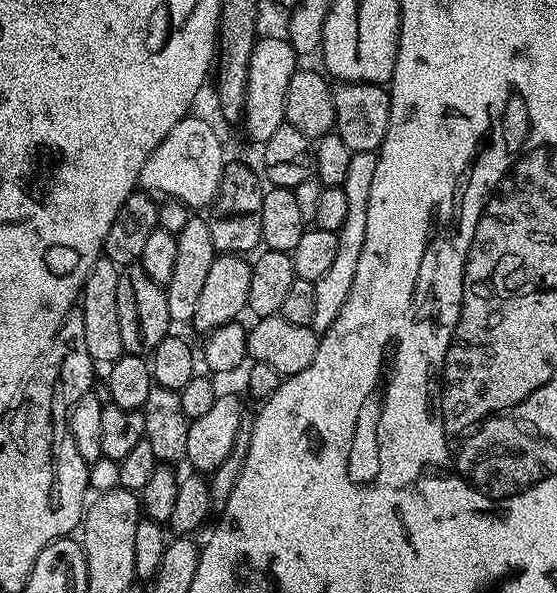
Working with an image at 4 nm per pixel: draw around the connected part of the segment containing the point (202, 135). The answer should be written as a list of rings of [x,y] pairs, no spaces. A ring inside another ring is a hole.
[[[190,116],[179,120],[179,124],[175,124],[175,128],[167,132],[159,148],[155,148],[151,156],[147,156],[147,164],[143,164],[139,172],[140,189],[154,195],[165,194],[161,196],[182,202],[184,206],[190,208],[208,207],[217,197],[217,189],[221,184],[227,161],[215,126],[212,121],[202,116]]]

